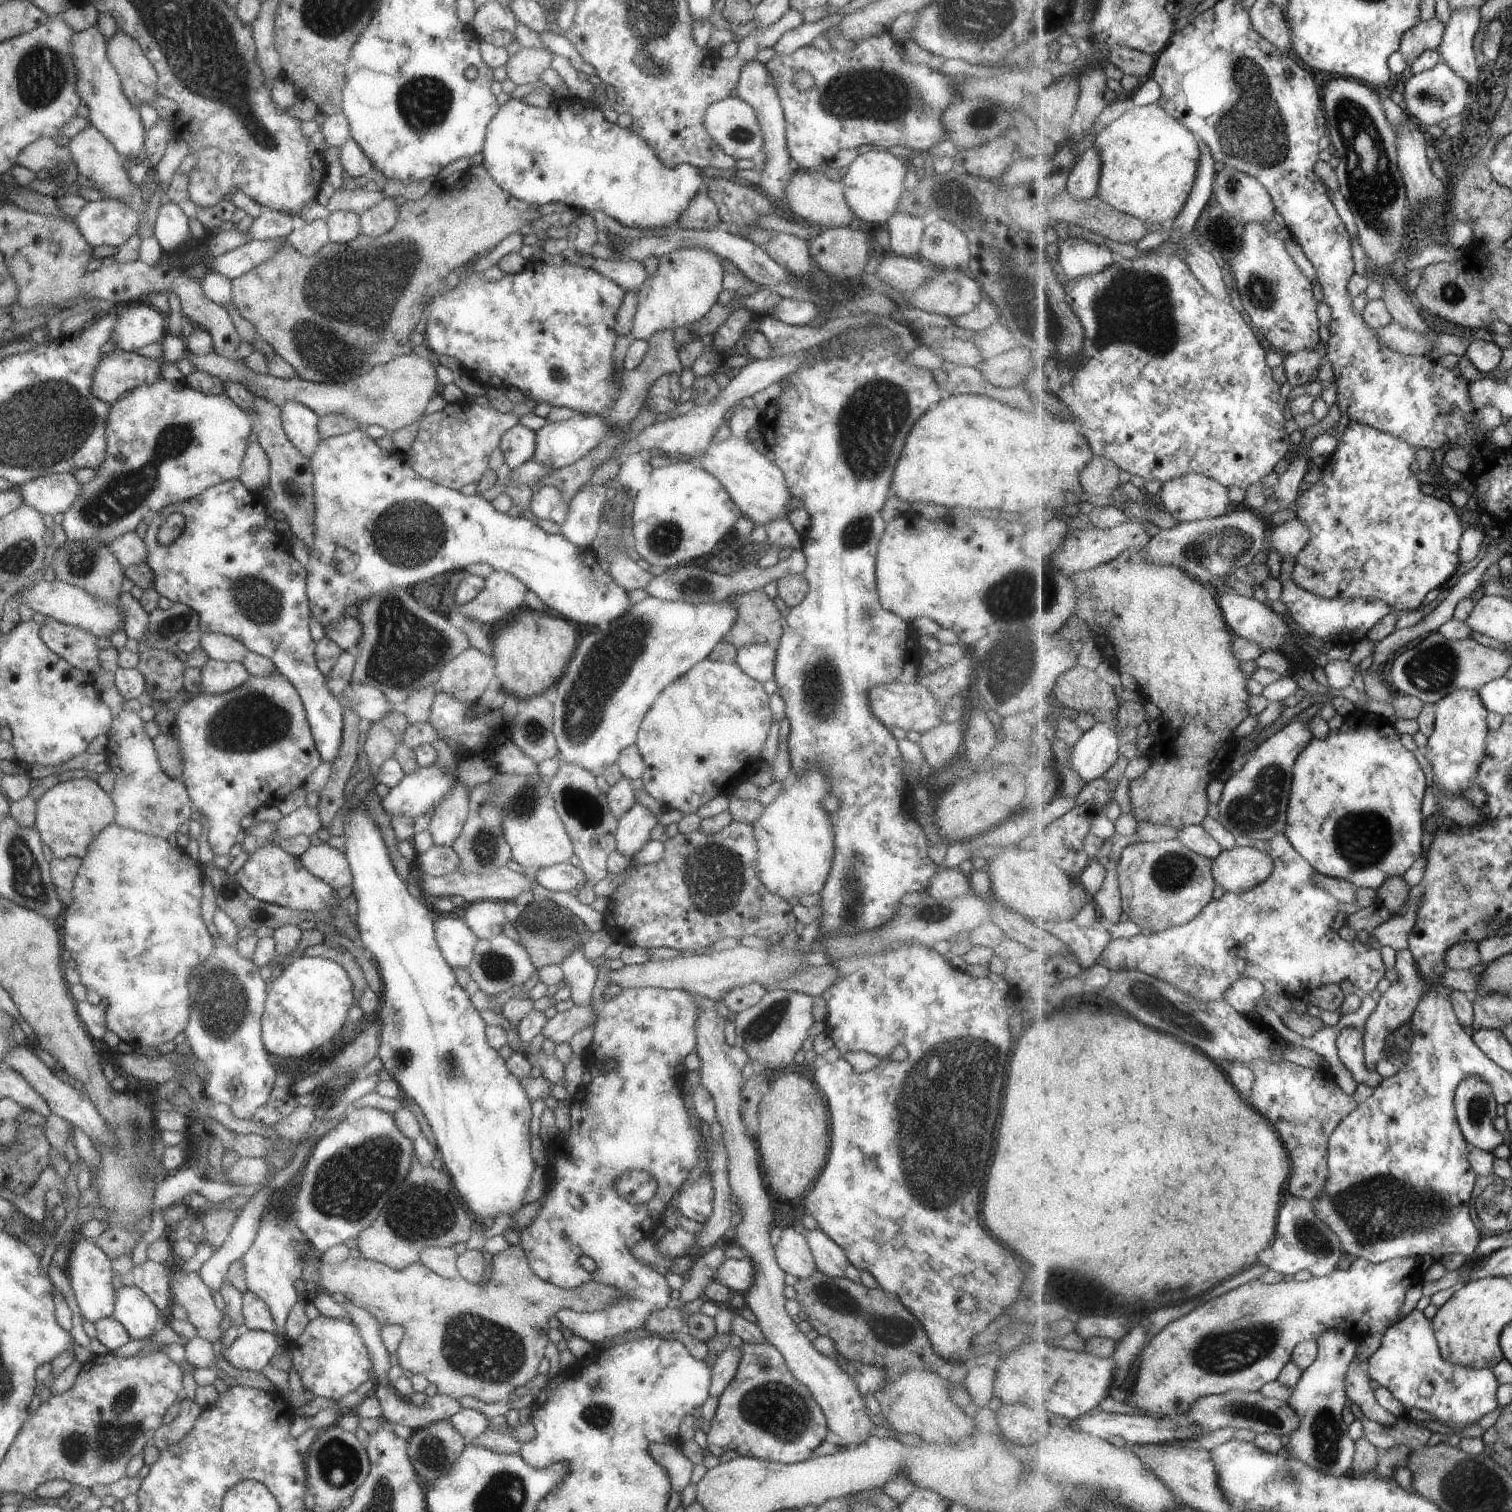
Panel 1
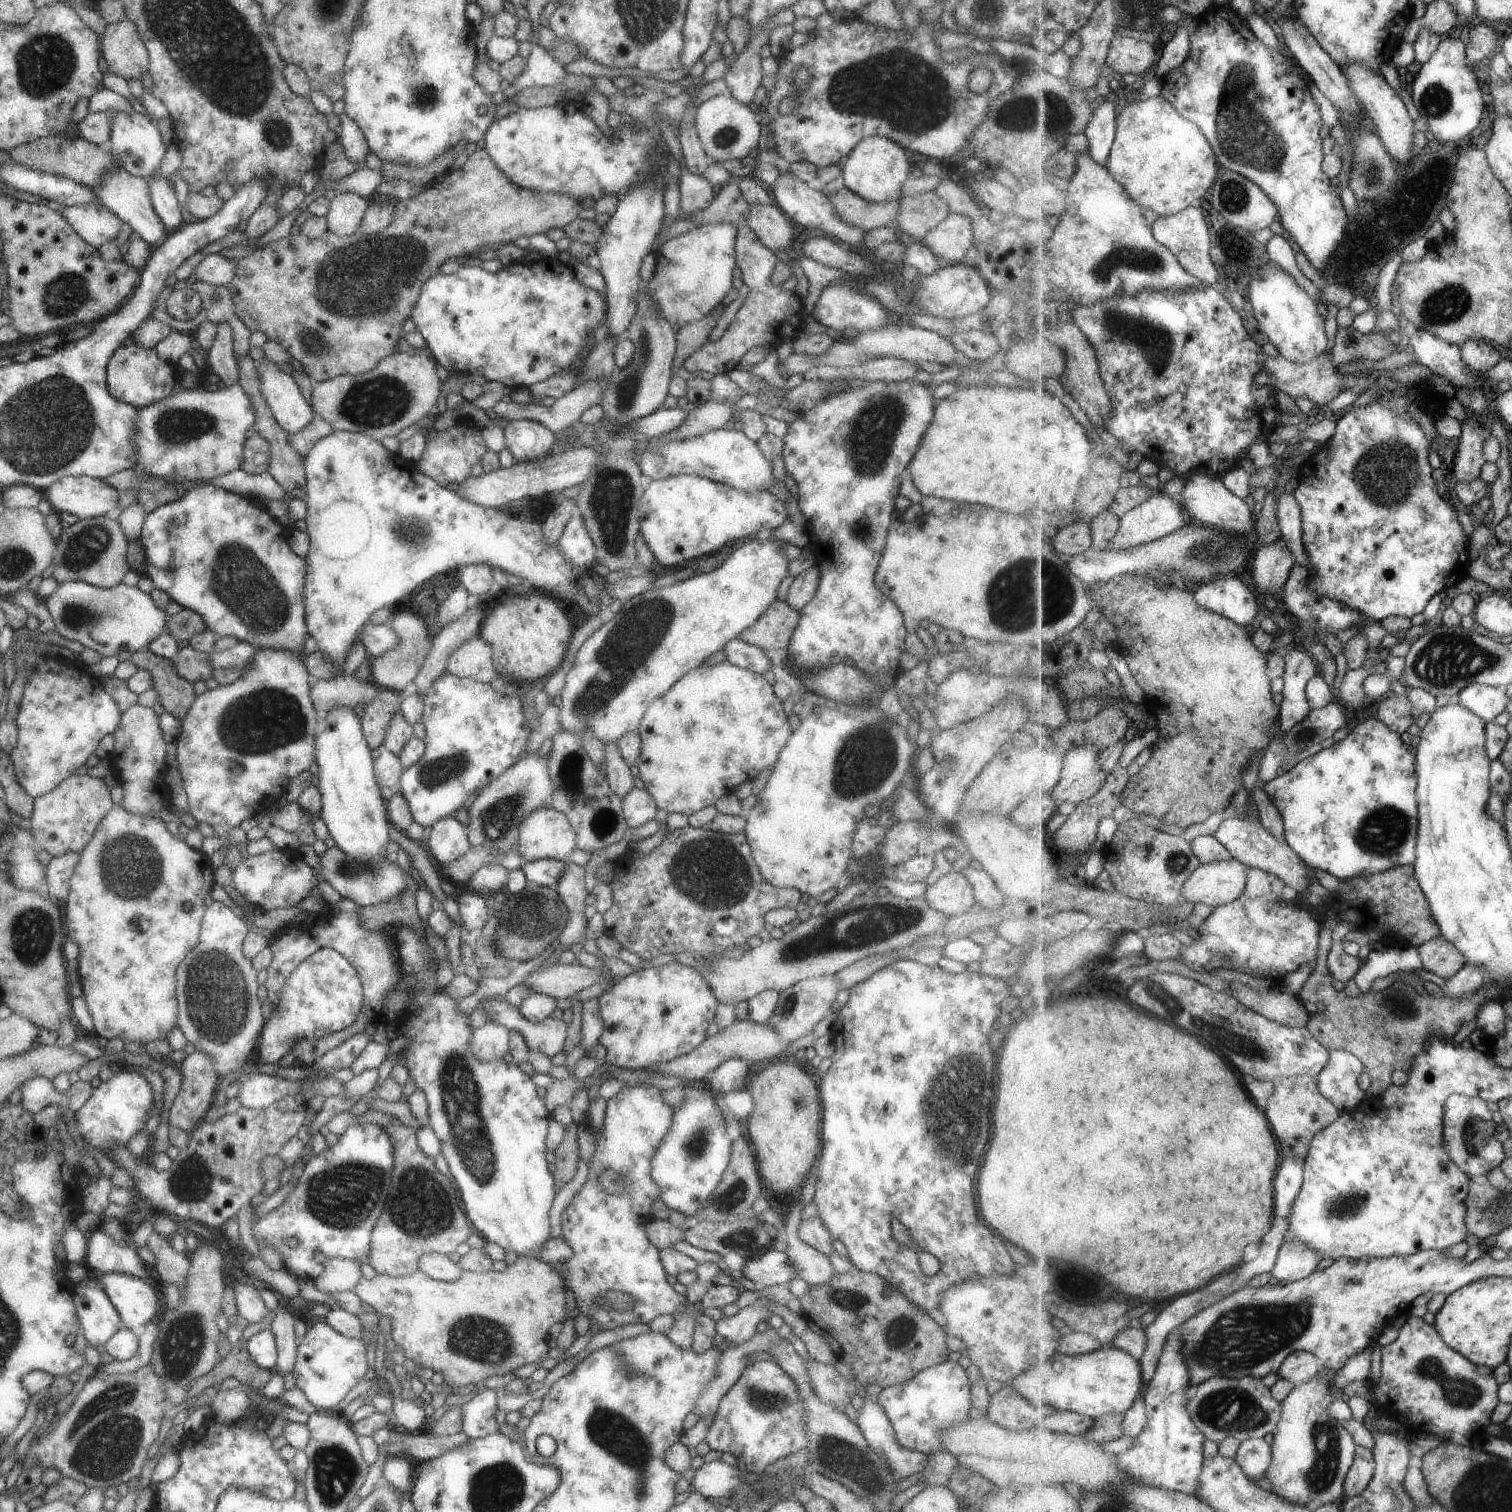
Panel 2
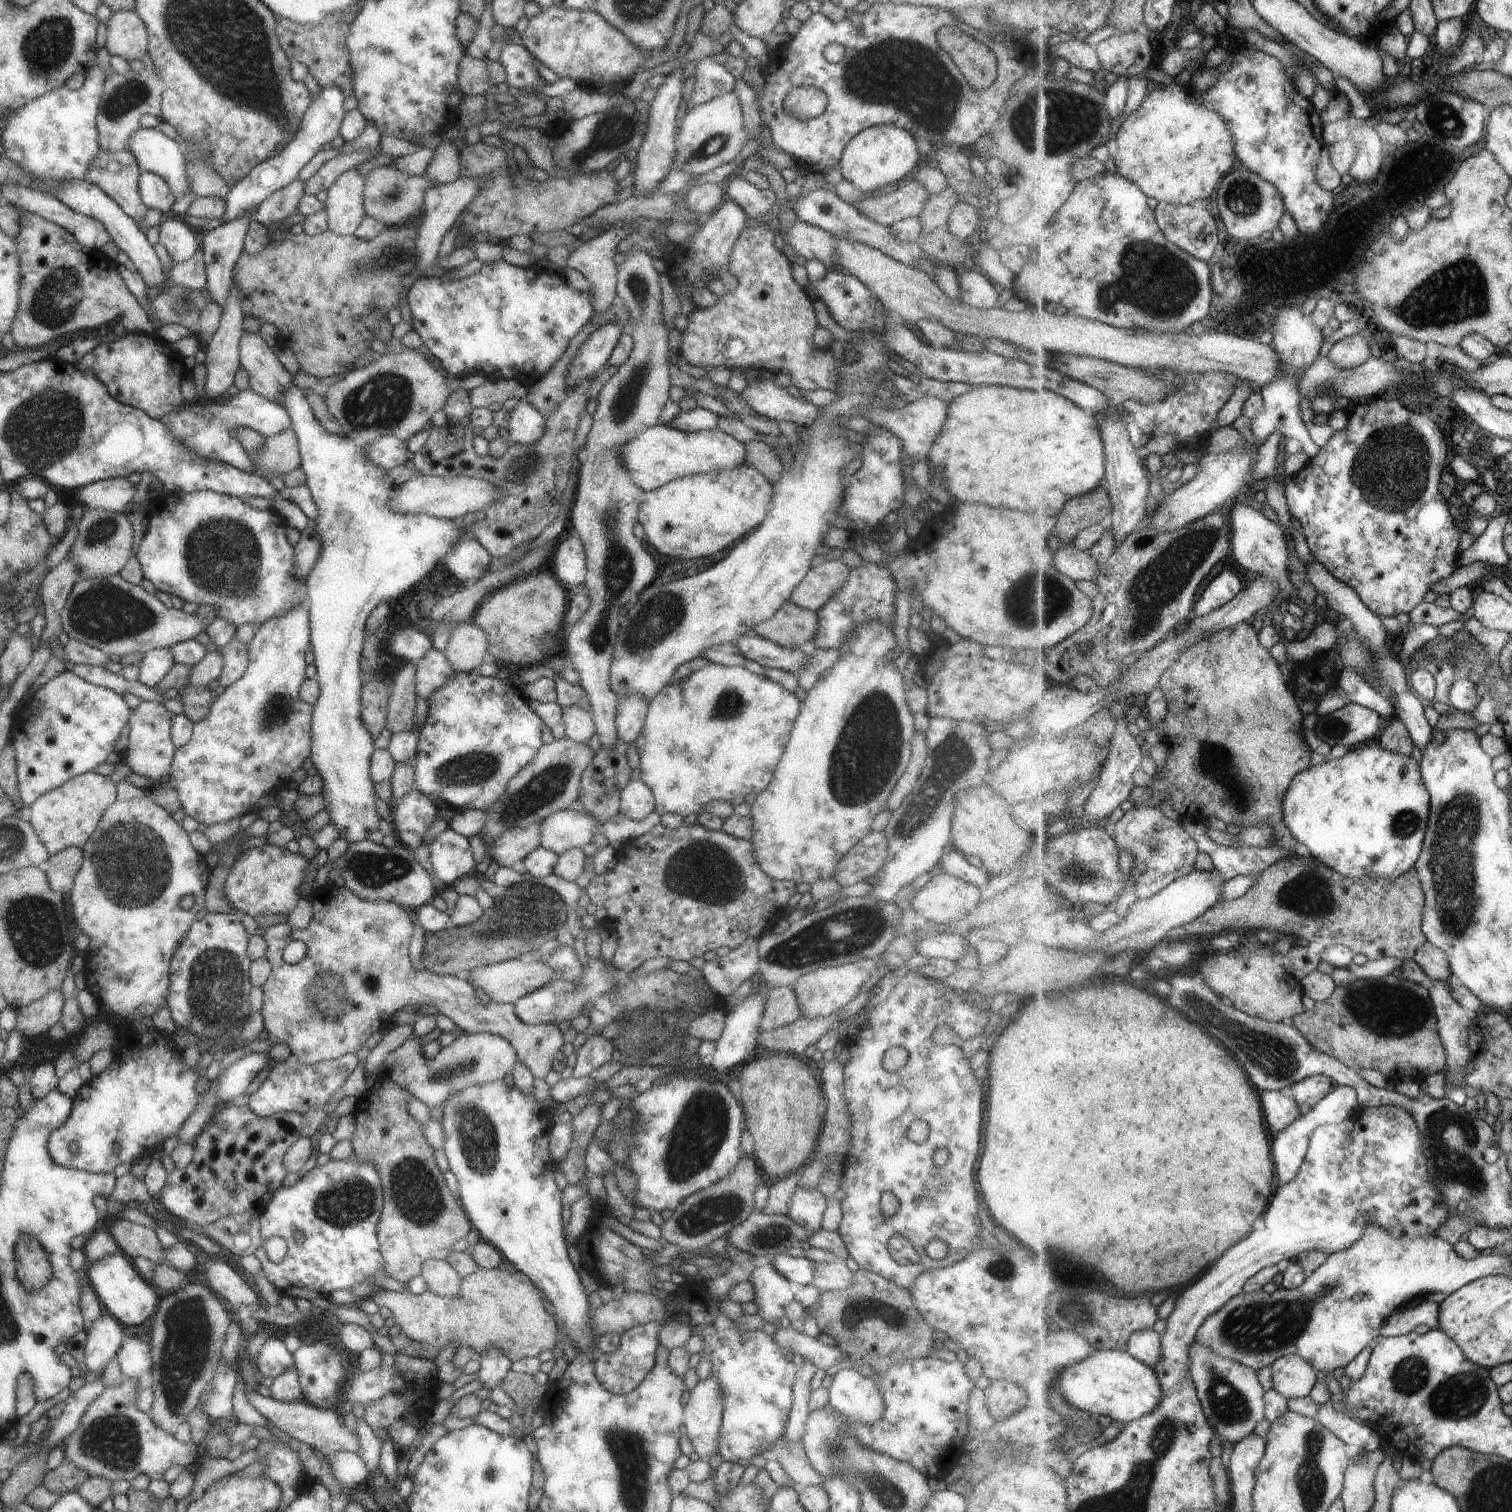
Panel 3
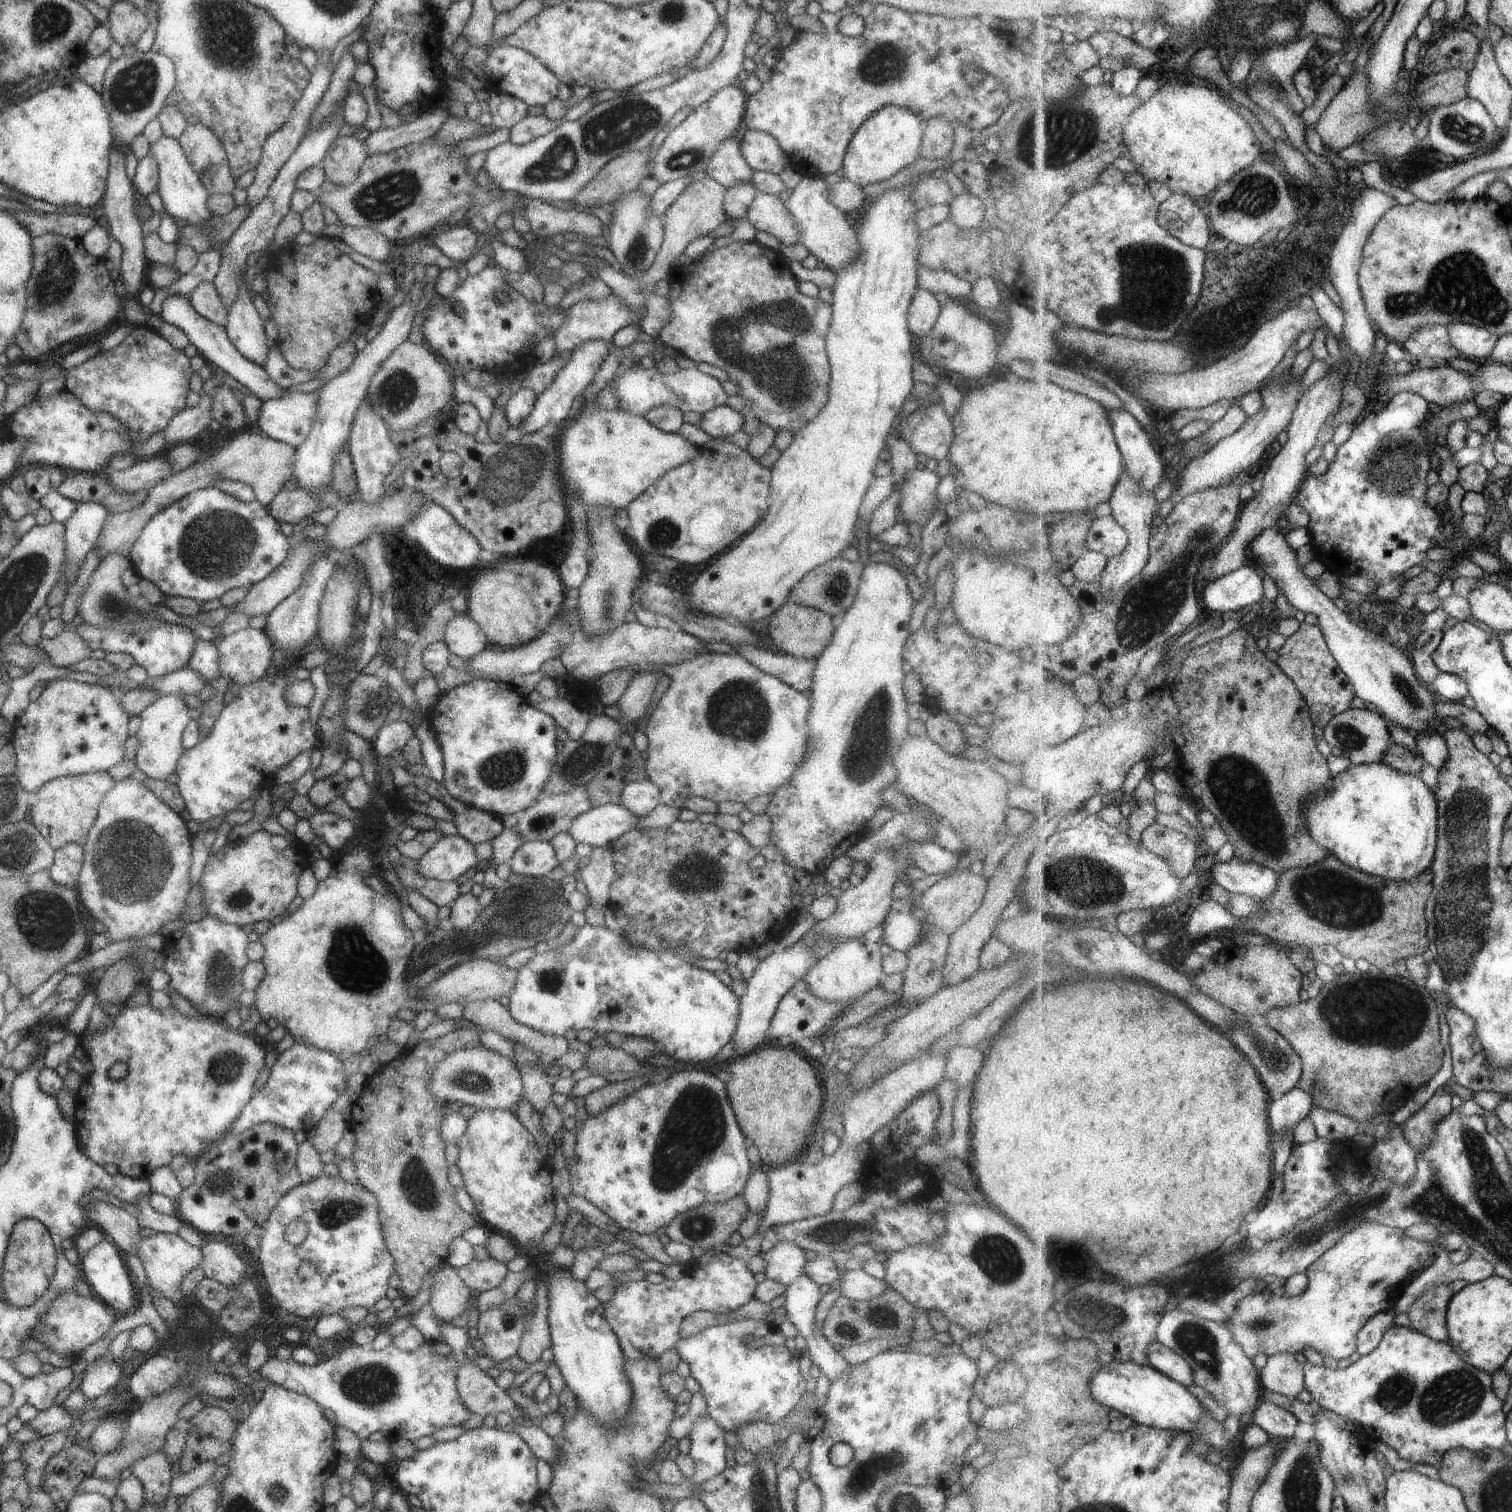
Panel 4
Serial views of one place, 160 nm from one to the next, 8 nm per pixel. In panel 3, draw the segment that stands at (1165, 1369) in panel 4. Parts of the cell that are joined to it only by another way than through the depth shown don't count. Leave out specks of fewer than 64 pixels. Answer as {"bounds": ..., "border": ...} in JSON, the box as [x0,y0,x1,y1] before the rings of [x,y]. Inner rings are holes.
{"bounds":[1126,1327,1163,1368],"border":[[[1155,1327],[1135,1331],[1127,1341],[1126,1351],[1154,1368],[1163,1356],[1162,1336]]]}

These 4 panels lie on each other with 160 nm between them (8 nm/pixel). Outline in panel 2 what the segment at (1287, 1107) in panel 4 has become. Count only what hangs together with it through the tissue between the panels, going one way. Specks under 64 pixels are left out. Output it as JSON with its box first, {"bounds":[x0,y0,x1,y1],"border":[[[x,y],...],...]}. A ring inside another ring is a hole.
{"bounds":[1317,1049,1369,1112],"border":[[[1349,1049],[1330,1051],[1328,1065],[1317,1076],[1320,1091],[1342,1112],[1355,1110],[1369,1098],[1359,1086],[1359,1076],[1365,1071],[1364,1062]]]}

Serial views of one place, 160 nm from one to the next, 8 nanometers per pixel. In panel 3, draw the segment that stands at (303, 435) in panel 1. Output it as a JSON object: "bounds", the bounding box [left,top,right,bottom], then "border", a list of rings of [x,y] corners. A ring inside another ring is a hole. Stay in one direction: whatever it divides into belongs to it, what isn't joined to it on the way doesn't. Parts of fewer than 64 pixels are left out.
{"bounds":[238,332,292,402],"border":[[[242,332],[238,344],[238,363],[247,373],[248,387],[271,402],[280,402],[285,389],[292,386],[291,375],[279,363],[271,348],[257,334]]]}

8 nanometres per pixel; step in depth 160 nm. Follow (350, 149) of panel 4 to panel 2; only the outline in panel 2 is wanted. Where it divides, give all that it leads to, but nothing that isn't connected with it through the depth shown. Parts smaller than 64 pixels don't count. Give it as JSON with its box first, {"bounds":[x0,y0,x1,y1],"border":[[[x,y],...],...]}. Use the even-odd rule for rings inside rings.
{"bounds":[326,193,367,237],"border":[[[337,193],[329,201],[326,218],[327,231],[344,237],[356,232],[367,208],[367,200],[353,193]]]}

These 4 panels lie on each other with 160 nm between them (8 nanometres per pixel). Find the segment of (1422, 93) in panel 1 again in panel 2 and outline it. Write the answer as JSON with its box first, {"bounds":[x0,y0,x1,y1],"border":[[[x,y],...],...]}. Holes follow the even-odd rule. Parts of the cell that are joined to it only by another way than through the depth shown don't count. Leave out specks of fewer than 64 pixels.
{"bounds":[1411,36,1485,142],"border":[[[1443,36],[1443,40],[1431,60],[1424,64],[1412,82],[1411,99],[1421,117],[1423,130],[1430,130],[1439,142],[1455,141],[1471,134],[1485,110],[1483,92],[1479,80],[1473,72],[1465,44],[1458,38]]]}

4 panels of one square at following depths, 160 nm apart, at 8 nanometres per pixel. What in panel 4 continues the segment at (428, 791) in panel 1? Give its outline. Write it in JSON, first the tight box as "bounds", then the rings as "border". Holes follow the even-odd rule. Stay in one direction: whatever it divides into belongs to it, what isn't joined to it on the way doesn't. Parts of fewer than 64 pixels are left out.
{"bounds":[425,678,555,818],"border":[[[486,678],[456,686],[440,693],[435,706],[425,718],[436,733],[443,766],[441,783],[449,796],[467,807],[485,811],[498,818],[521,812],[537,800],[555,761],[555,722],[551,716],[529,705],[527,699],[508,682]]]}

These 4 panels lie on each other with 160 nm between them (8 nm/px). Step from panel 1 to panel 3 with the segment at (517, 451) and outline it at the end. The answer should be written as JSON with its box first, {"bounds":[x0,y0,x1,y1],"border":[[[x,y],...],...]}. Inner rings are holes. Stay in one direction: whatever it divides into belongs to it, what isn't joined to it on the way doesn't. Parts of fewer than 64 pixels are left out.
{"bounds":[504,398,546,445],"border":[[[525,398],[508,404],[508,414],[504,426],[511,443],[533,445],[544,431],[546,419],[533,408]]]}

